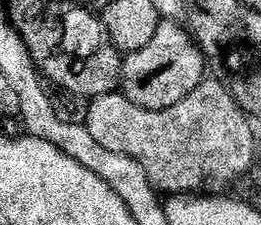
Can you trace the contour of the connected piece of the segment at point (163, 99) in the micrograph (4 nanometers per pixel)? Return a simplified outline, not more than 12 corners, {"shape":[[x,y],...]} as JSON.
{"shape":[[164,20],[123,57],[123,96],[149,111],[203,84],[196,38]]}

